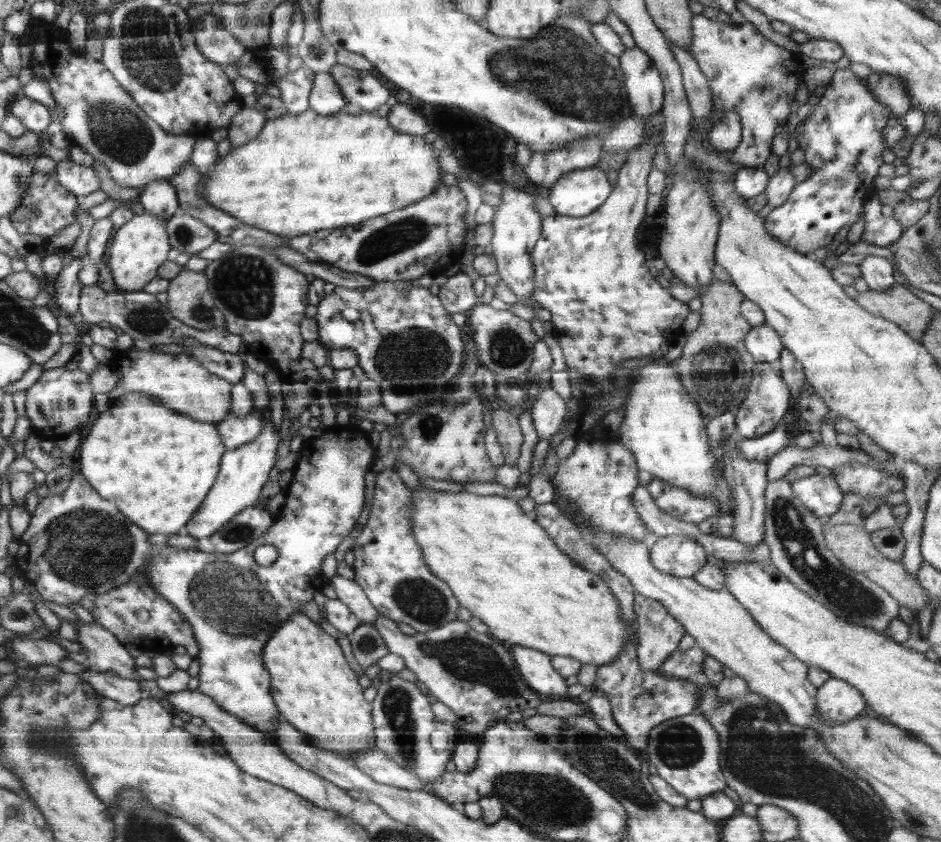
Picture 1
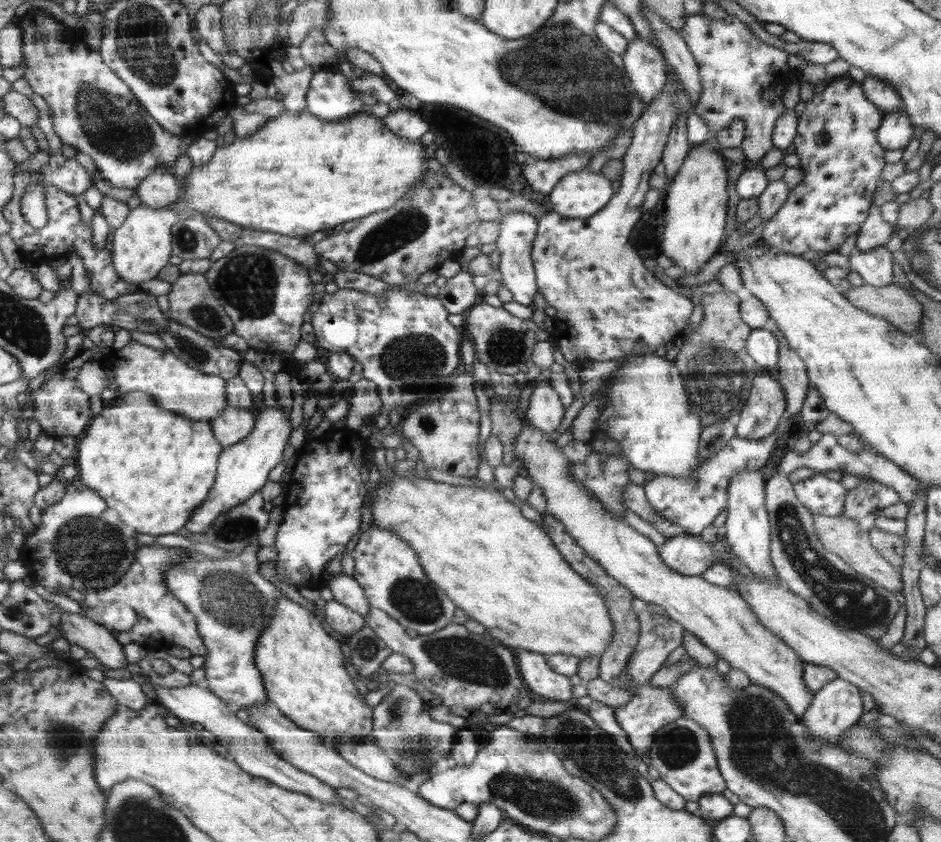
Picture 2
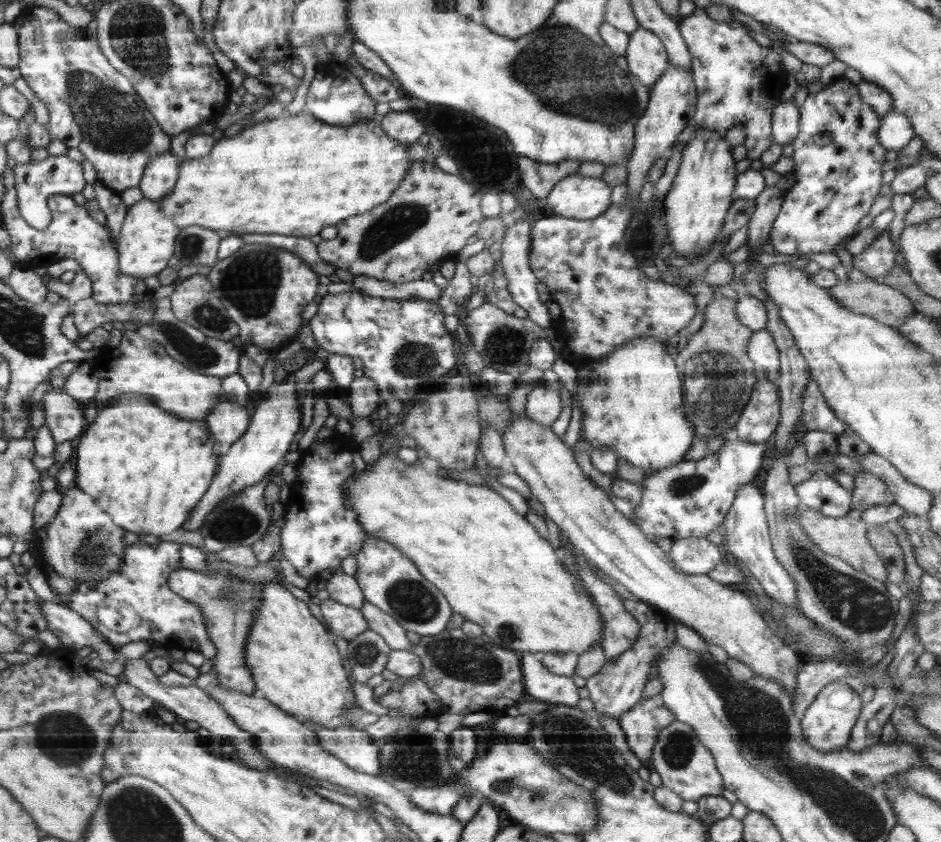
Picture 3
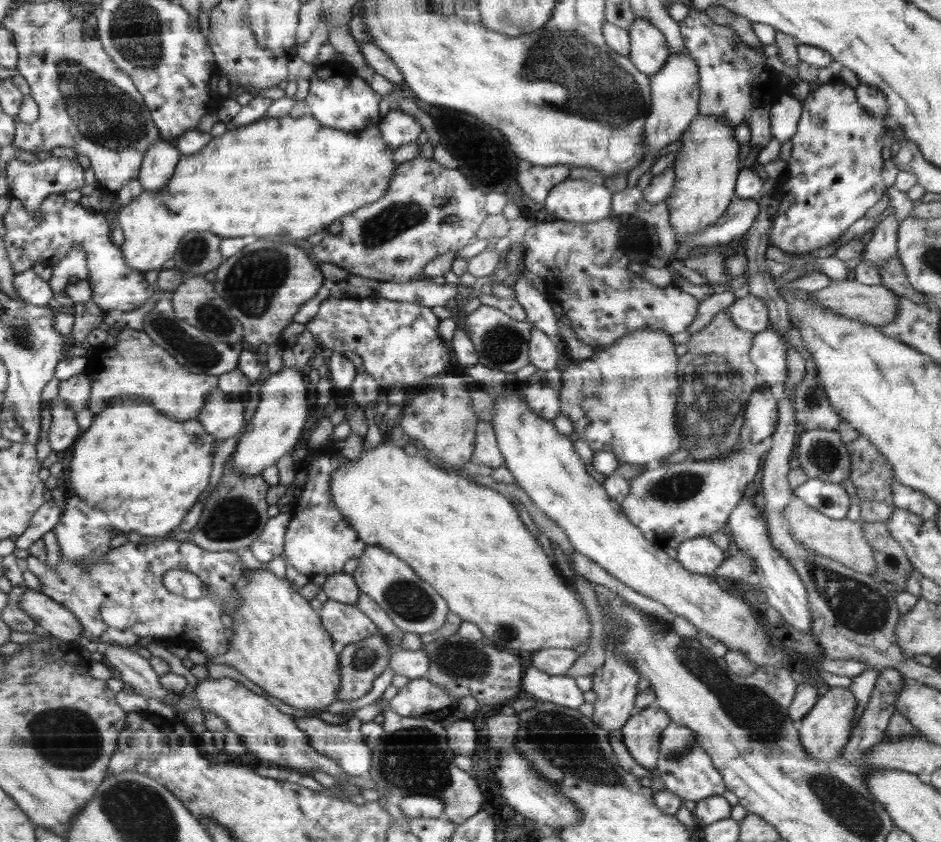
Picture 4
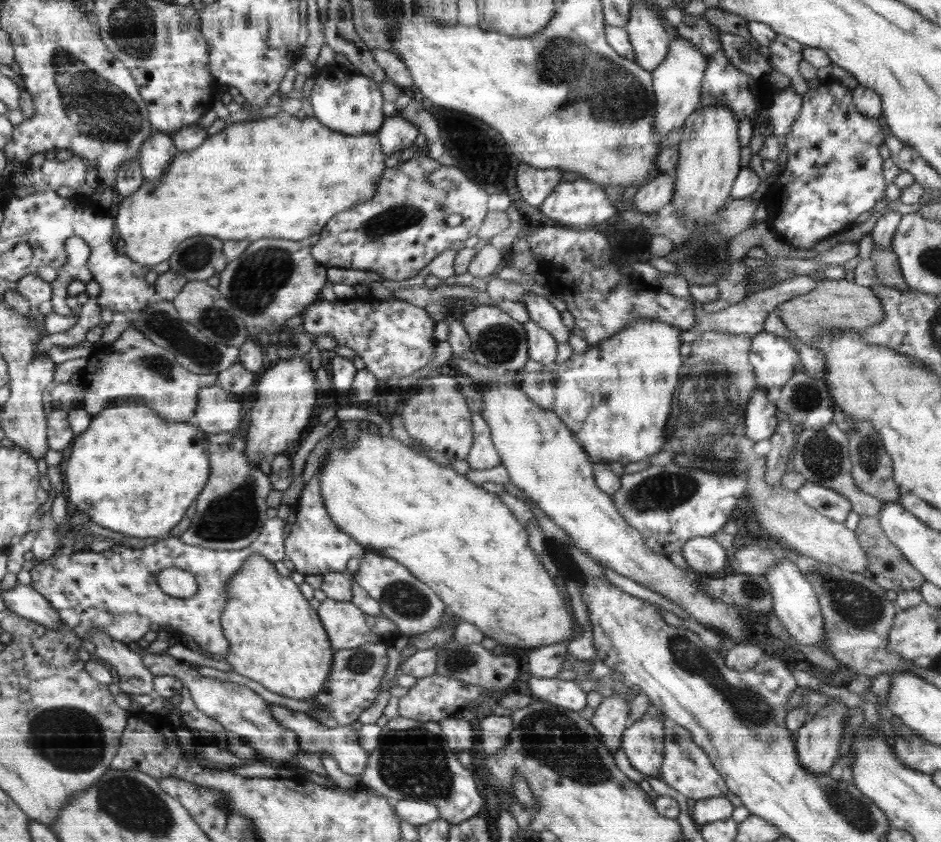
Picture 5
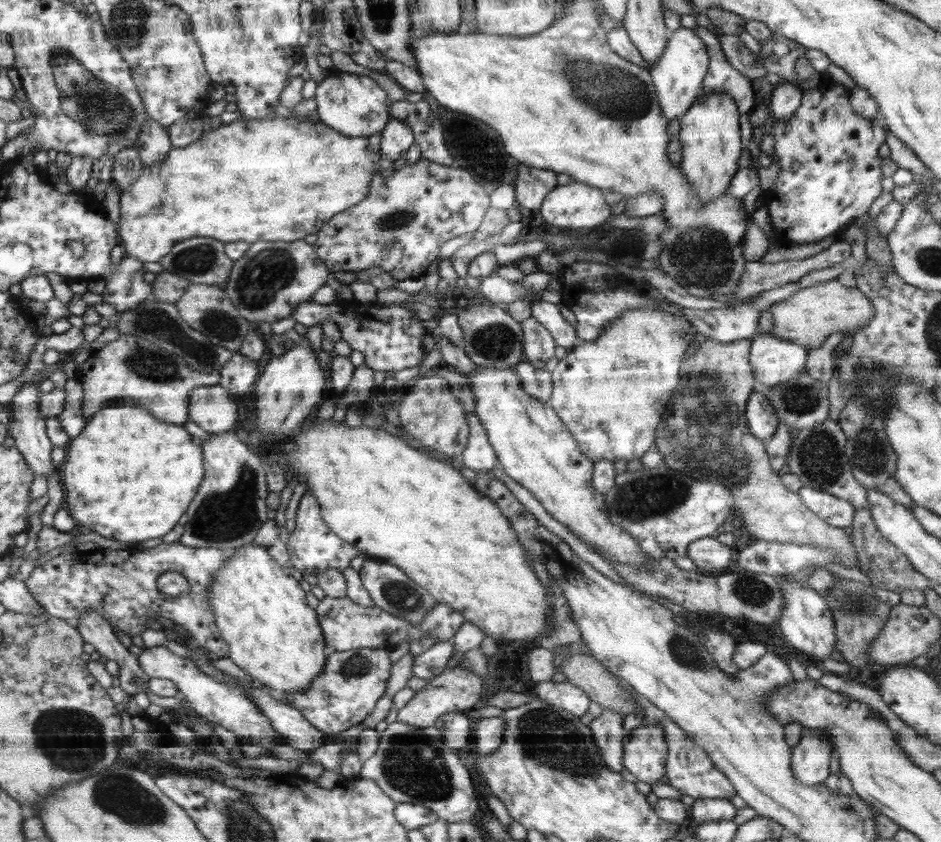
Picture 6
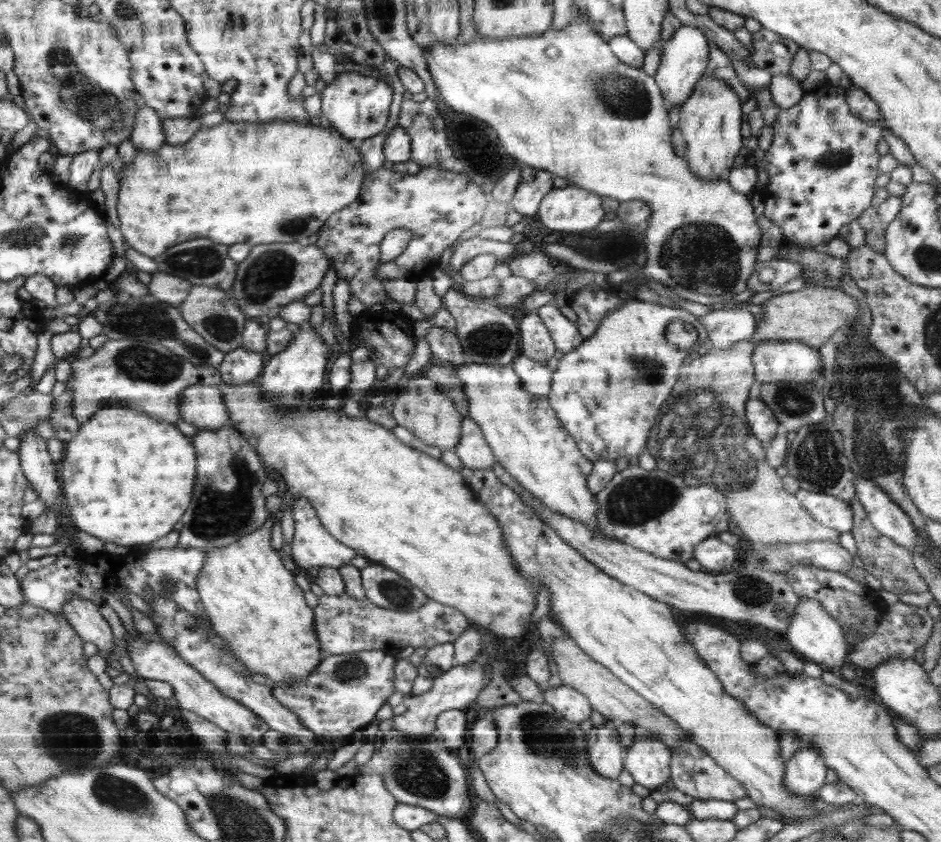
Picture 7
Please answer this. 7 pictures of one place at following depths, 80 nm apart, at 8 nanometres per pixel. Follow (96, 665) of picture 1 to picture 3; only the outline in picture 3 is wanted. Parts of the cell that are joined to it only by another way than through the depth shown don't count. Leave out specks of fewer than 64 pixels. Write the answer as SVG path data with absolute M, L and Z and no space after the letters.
M39 600L43 617L48 621L48 630L53 632L65 647L84 648L91 646L98 653L102 661L113 662L117 660L113 644L100 632L97 631L88 619L82 618L66 605Z

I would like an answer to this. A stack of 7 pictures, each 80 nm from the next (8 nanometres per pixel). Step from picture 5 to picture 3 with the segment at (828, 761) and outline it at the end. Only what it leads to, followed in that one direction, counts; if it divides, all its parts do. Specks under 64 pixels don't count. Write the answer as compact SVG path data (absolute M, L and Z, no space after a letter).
M840 679L827 684L806 708L801 720L807 743L825 753L836 751L837 748L846 745L862 707L863 704L858 693L845 680Z

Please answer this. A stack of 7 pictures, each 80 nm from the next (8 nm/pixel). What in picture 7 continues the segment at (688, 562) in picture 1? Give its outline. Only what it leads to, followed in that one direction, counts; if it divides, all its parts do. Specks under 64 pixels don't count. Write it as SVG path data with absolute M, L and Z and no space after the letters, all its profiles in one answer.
M716 535L702 540L693 550L693 558L702 568L716 572L726 572L739 565L734 547L720 541Z

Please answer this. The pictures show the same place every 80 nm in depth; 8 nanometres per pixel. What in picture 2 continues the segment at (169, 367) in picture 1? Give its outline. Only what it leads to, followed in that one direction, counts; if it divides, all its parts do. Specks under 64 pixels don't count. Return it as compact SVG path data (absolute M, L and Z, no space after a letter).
M131 339L121 349L108 348L103 365L106 374L106 387L100 393L103 409L112 407L118 395L134 391L154 395L161 408L168 408L170 412L191 421L211 422L220 417L220 413L228 406L226 380L220 376L198 372L198 369L188 366L168 350L154 349Z

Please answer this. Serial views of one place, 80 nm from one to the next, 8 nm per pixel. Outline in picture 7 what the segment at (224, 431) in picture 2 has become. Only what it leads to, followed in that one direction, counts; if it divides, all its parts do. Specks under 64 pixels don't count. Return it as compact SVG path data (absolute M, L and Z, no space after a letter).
M201 383L190 386L180 399L181 419L199 429L218 430L230 426L229 410L224 405L224 393L219 385L202 385Z

